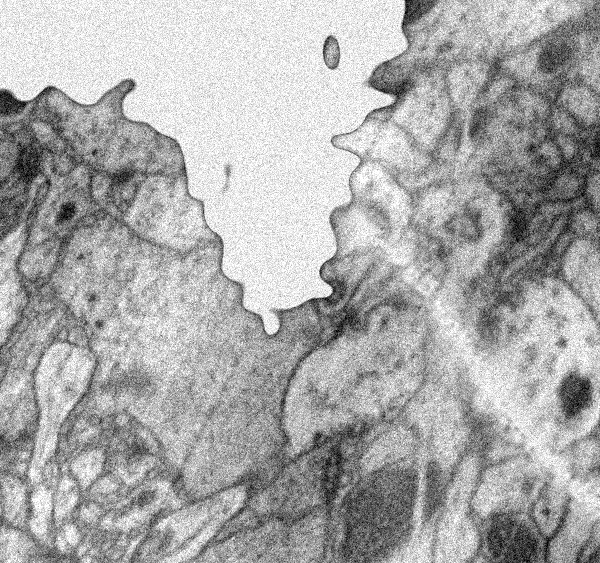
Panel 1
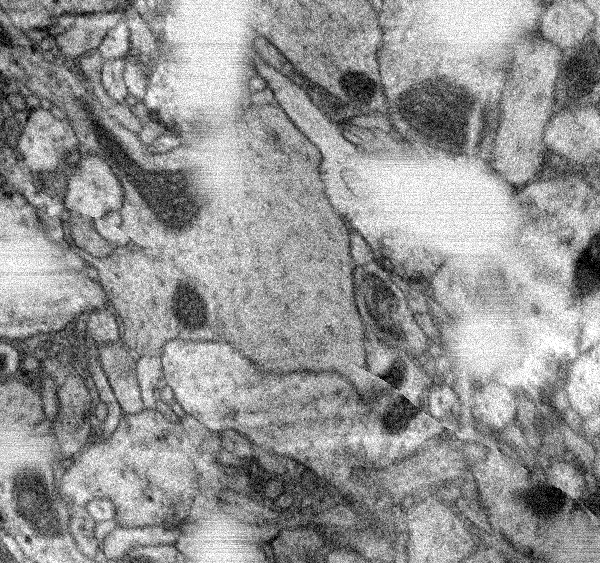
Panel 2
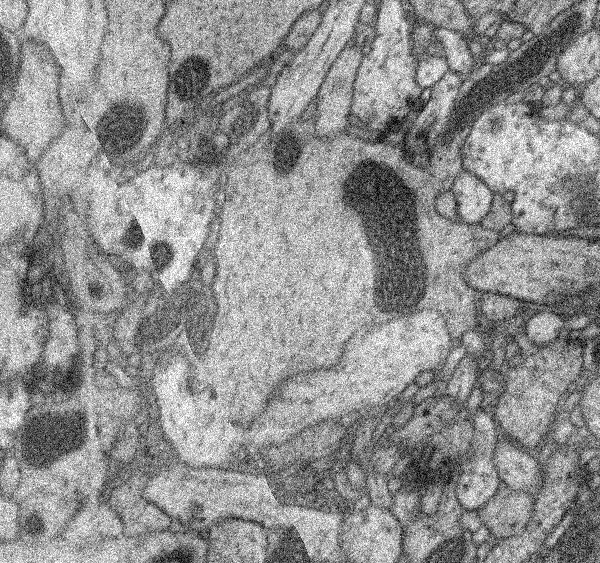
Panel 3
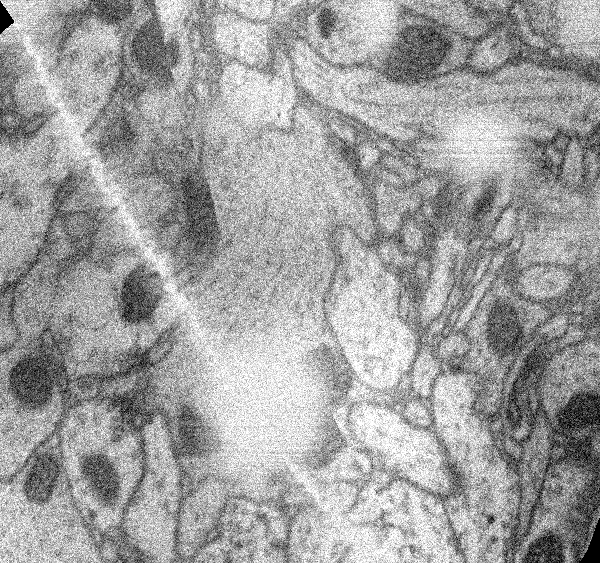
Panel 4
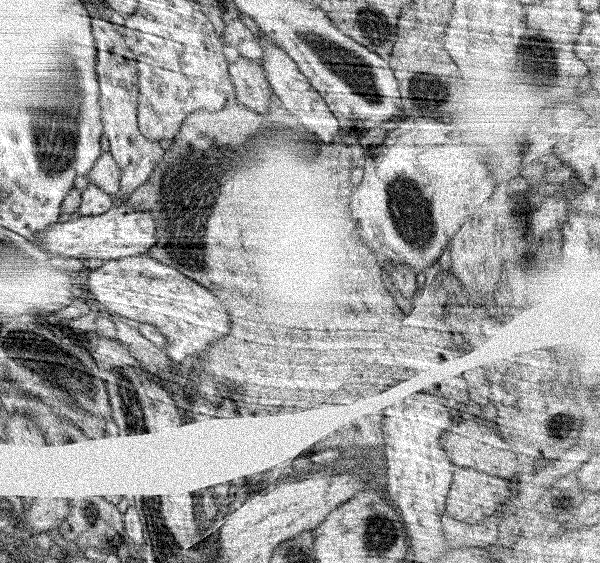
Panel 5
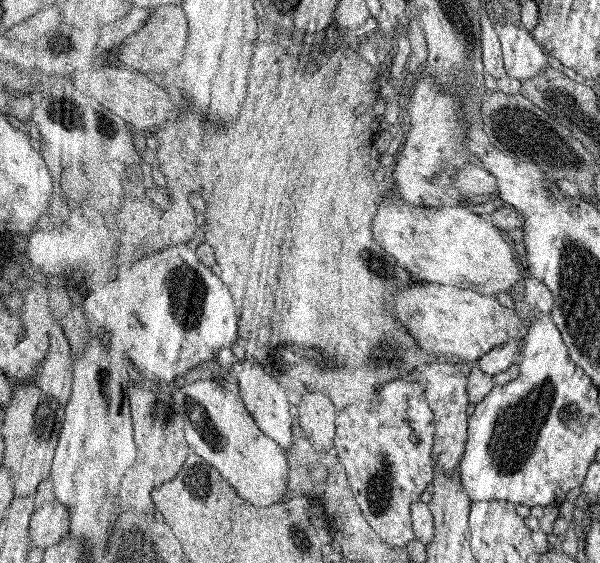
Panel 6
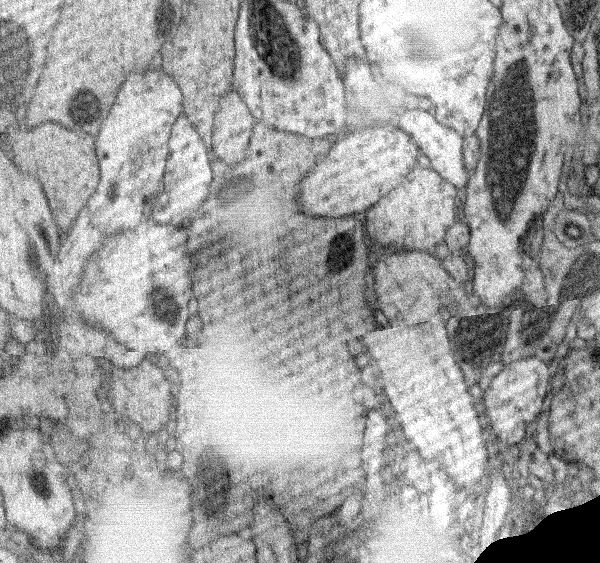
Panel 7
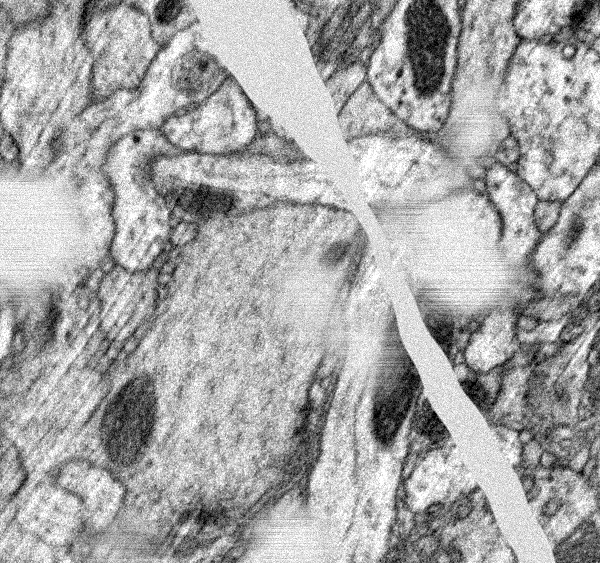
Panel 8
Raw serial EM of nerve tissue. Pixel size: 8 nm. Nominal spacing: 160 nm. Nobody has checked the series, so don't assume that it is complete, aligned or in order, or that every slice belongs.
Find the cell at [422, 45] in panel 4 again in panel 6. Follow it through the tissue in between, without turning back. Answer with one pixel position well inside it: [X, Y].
[351, 11]

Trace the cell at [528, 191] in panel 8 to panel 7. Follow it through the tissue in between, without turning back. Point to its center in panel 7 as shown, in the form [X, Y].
[442, 146]

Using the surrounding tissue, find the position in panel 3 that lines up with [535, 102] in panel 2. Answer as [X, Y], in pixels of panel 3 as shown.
[27, 75]

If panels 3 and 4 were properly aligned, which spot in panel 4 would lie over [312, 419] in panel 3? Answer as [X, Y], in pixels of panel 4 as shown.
[327, 198]

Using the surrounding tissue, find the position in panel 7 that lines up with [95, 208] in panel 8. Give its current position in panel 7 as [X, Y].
[113, 338]

